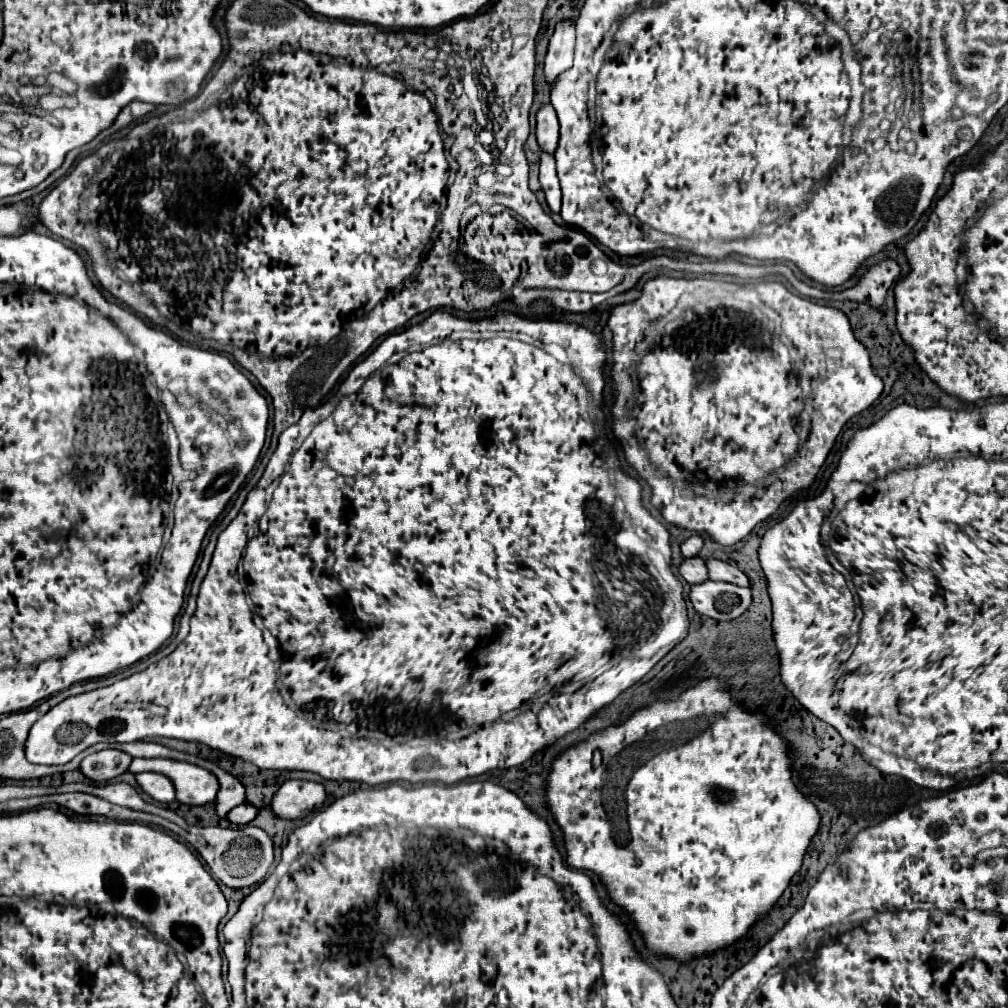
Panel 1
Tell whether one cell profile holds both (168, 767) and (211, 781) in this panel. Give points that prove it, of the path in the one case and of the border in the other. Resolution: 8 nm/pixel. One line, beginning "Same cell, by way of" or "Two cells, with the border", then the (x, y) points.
Same cell, by way of (190, 773)

